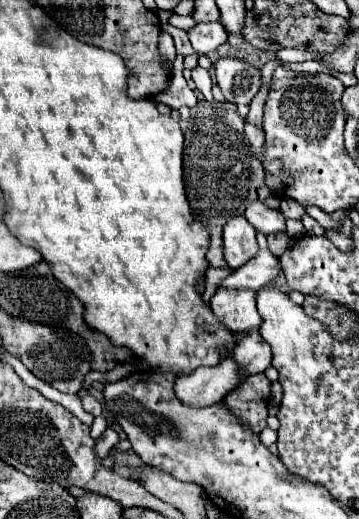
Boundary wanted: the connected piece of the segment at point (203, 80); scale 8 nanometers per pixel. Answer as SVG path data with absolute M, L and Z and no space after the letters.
M194 67L194 69L192 69L192 81L196 83L196 89L202 91L204 98L212 103L214 98L211 91L212 79L210 73L208 73L206 69L202 69L202 67Z

